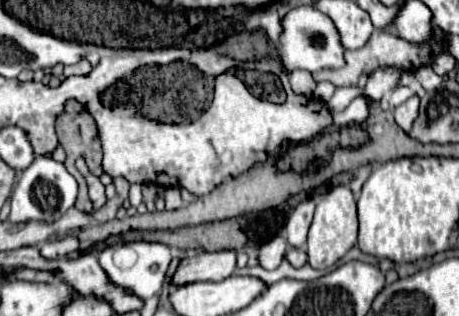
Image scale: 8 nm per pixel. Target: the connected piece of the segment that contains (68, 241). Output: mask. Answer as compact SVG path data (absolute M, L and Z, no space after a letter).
M66 236L62 240L48 240L42 244L40 254L46 260L56 260L56 258L64 258L66 254L78 250L78 238L76 236Z

